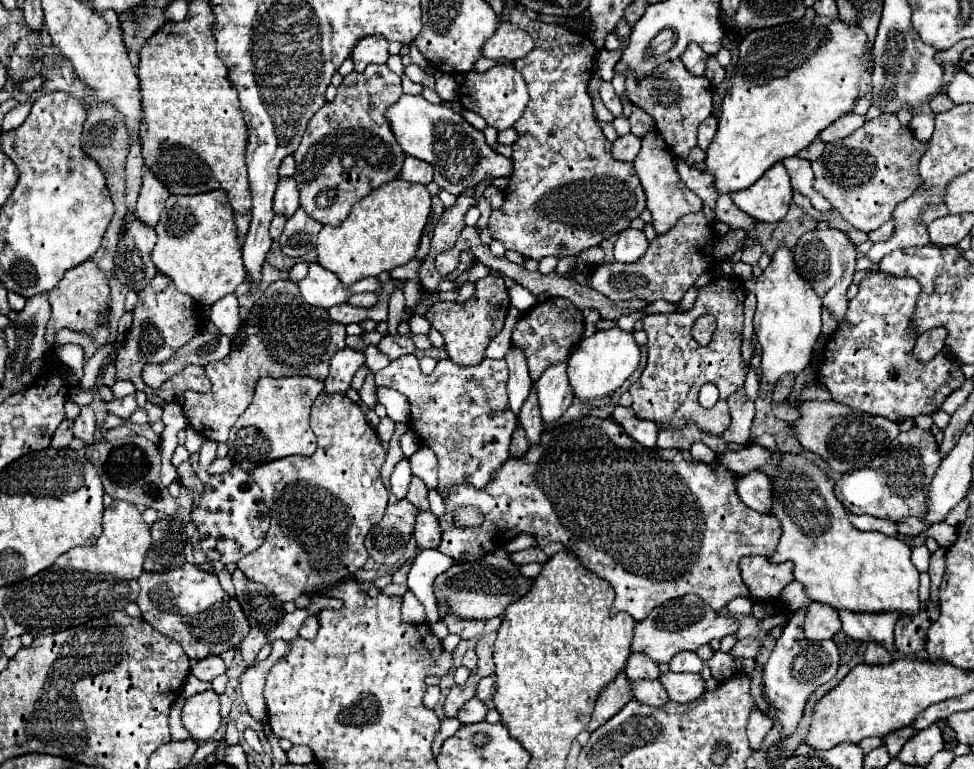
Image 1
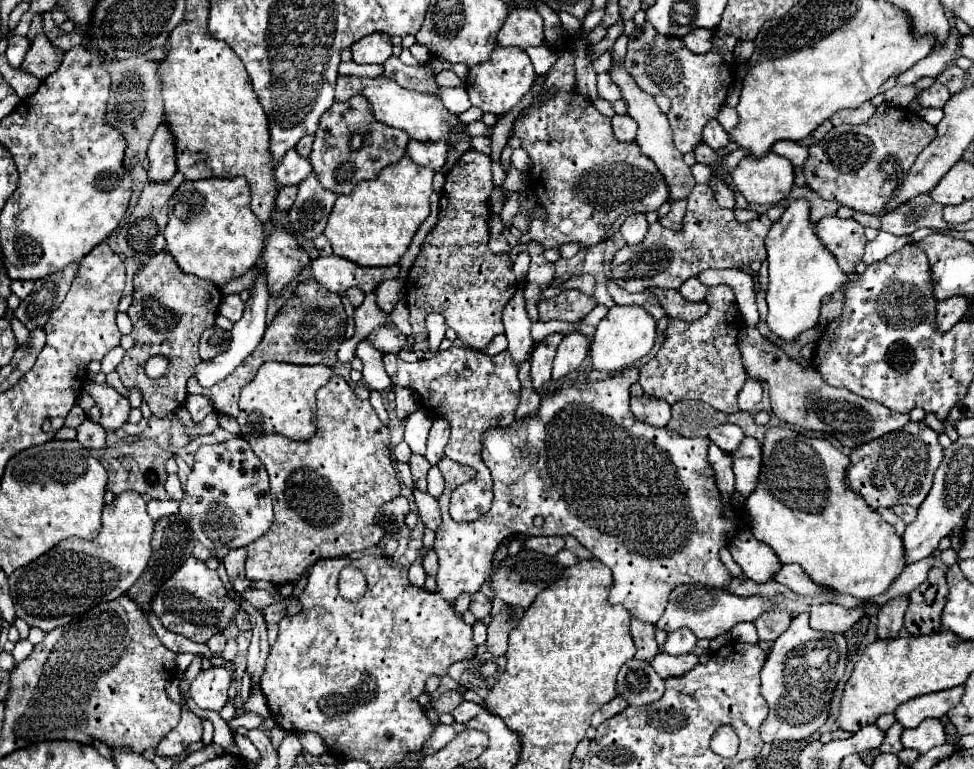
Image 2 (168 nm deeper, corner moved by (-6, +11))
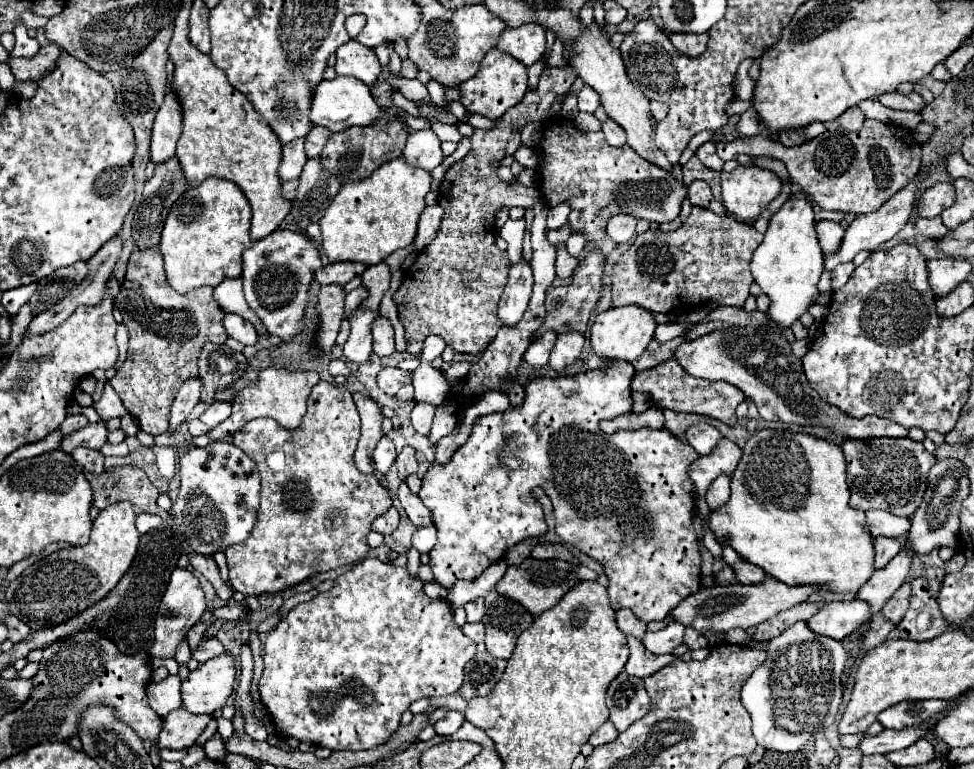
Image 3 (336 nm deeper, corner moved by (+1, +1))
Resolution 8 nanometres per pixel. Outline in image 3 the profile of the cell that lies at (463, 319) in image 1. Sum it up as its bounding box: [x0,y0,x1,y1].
[393,67,577,355]

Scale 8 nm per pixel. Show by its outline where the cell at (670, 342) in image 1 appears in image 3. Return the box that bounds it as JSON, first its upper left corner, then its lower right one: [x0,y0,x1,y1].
[631,357,745,425]

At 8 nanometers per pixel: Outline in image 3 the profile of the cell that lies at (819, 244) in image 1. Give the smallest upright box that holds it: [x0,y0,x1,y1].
[817,221,843,253]

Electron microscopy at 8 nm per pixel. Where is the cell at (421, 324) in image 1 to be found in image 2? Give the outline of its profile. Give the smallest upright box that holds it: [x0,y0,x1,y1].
[426,313,448,345]

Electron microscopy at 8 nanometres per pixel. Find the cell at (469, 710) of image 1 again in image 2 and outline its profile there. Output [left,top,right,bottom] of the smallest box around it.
[454,701,482,723]

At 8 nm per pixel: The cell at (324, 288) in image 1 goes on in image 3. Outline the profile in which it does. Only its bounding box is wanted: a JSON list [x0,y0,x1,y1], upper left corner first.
[315,263,367,285]

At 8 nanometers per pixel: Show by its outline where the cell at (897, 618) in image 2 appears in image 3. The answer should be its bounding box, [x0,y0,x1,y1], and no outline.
[881,583,911,625]

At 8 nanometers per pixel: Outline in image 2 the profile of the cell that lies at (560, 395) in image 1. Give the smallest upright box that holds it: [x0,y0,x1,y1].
[552,333,588,381]

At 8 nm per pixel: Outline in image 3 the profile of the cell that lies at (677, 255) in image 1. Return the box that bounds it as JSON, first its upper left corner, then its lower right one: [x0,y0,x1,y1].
[611,207,763,313]

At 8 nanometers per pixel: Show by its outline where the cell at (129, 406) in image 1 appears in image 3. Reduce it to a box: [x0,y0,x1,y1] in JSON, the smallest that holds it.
[59,421,107,453]

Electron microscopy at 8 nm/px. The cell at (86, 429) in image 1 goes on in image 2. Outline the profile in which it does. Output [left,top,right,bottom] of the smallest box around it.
[76,419,106,449]

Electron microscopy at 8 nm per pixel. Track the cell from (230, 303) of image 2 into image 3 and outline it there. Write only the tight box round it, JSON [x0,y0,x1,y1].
[223,313,257,345]

